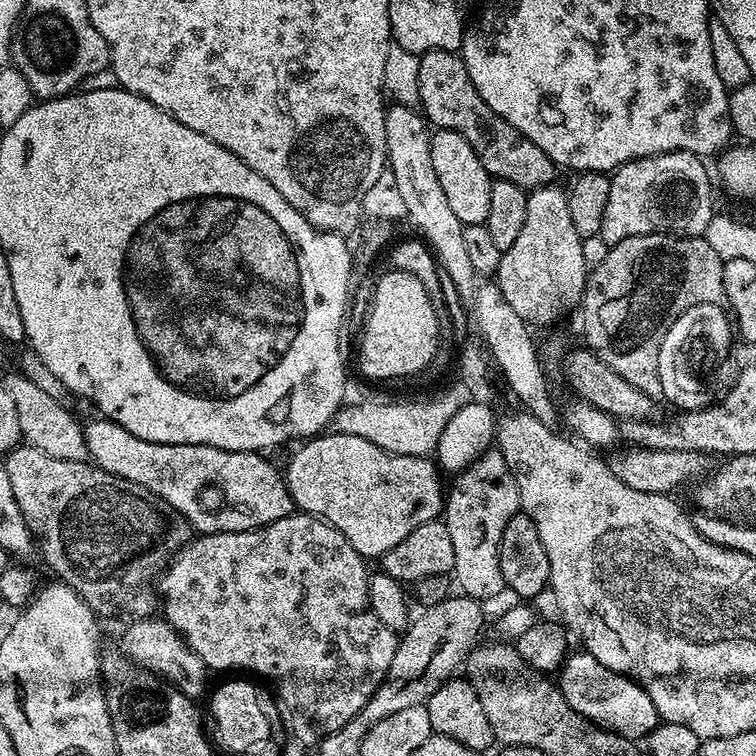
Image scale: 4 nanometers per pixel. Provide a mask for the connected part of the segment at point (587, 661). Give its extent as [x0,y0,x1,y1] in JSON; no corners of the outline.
[558,651,658,742]

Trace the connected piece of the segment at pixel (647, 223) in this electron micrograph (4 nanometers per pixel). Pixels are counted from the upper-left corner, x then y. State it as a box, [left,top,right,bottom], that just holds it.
[599,152,714,246]

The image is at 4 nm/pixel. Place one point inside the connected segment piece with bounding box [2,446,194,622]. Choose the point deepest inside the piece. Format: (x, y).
(106, 537)

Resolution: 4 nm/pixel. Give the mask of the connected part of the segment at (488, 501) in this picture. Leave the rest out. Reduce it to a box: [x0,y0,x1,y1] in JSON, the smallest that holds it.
[442,449,521,602]

